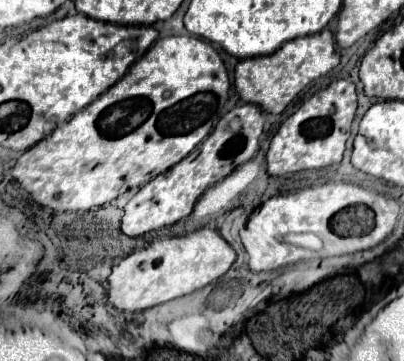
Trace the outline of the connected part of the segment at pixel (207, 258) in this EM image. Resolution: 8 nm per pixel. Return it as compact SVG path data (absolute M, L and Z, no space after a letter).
M201 228L185 236L153 240L113 266L109 276L109 302L123 312L139 312L211 284L223 276L233 262L233 246L211 228Z

